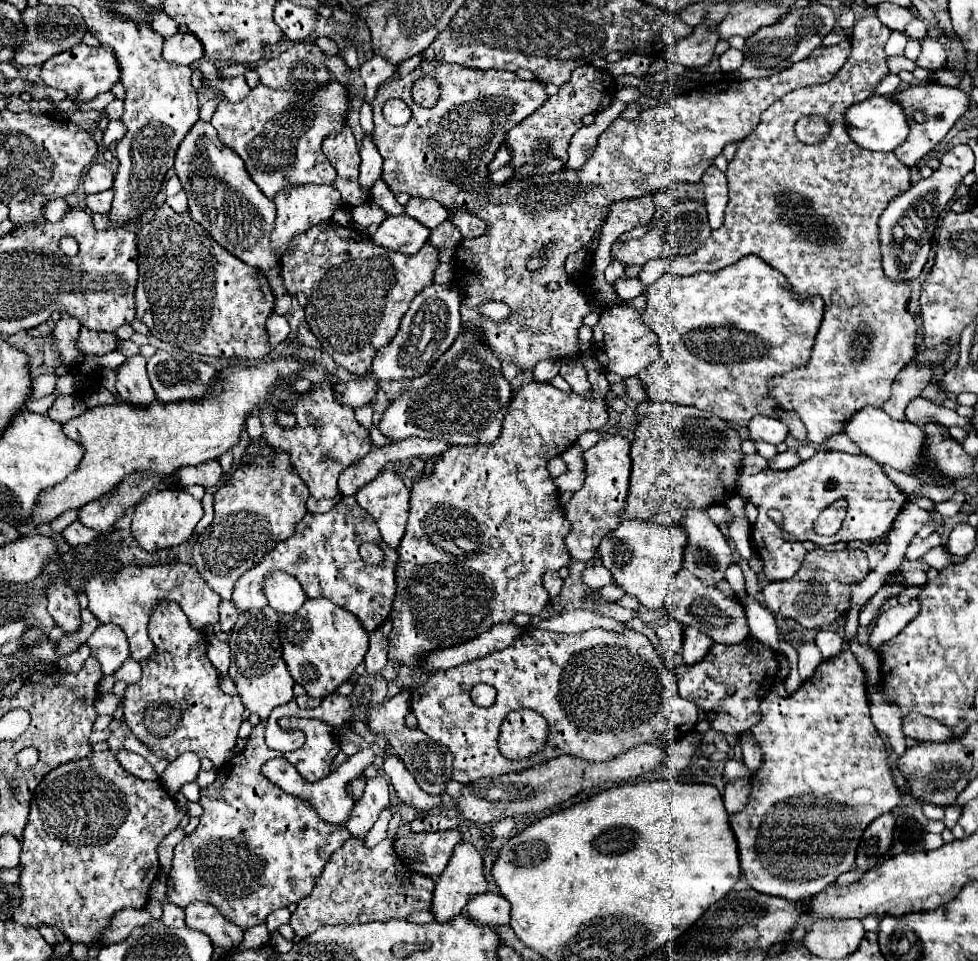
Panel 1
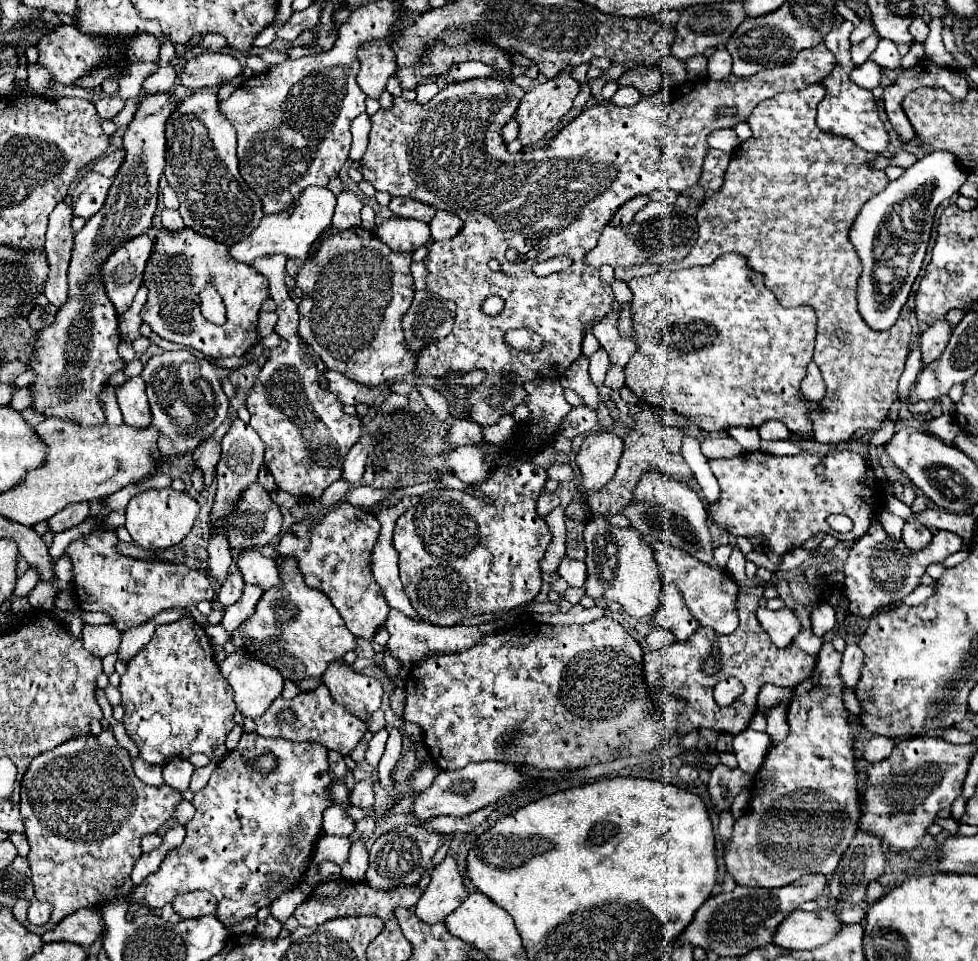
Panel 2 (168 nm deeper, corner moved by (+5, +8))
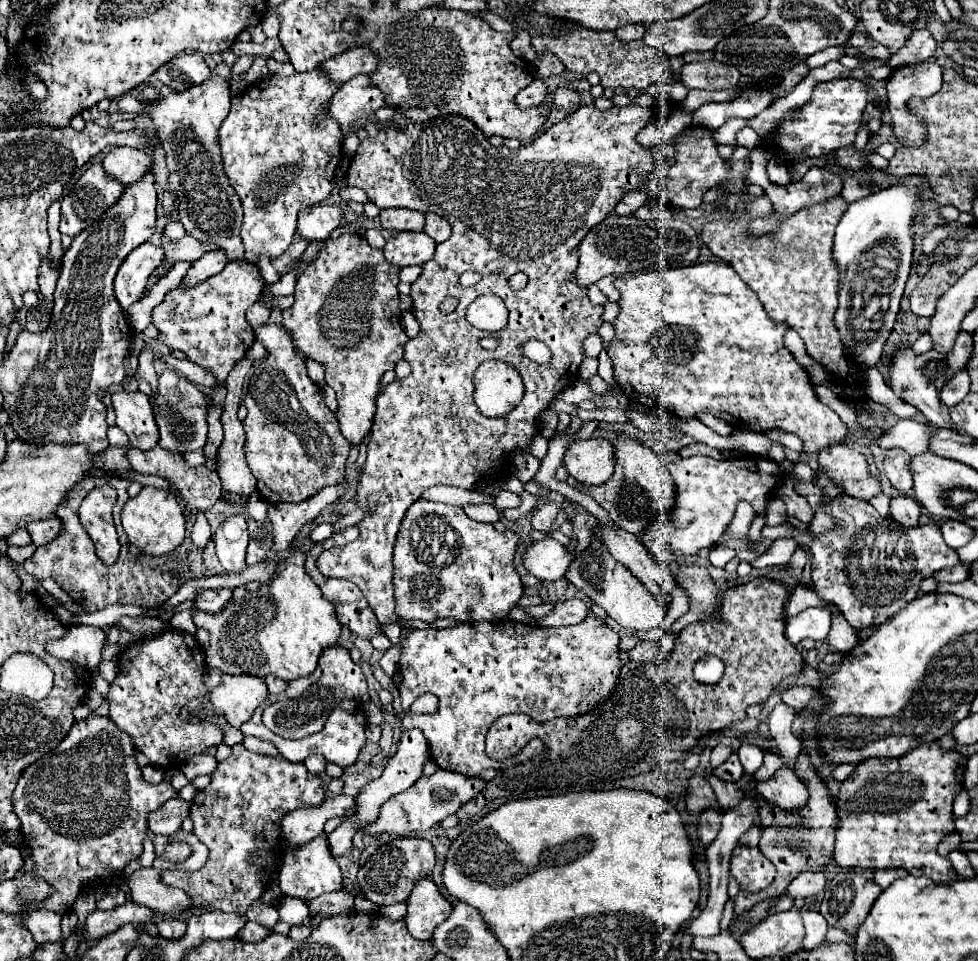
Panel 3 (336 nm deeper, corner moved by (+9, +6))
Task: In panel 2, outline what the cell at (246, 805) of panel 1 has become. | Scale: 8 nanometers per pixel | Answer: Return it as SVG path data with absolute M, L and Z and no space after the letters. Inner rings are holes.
M243 732L237 748L227 752L225 758L217 764L207 786L195 792L195 816L185 826L187 836L183 844L173 848L163 858L159 870L133 890L129 902L143 898L153 910L163 908L167 902L173 902L177 894L207 890L217 898L219 920L225 926L235 926L243 918L255 916L259 908L269 906L281 894L299 886L311 862L315 844L323 834L321 816L323 810L329 806L329 798L325 792L331 782L327 752L329 750L325 750L325 746L317 746L317 742L289 742L281 738L263 738L257 732ZM267 752L277 756L279 766L271 774L261 774L253 770L249 762L257 754Z

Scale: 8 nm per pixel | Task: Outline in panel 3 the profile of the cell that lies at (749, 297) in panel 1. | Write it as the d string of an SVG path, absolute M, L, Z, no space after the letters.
M701 262L701 264L691 264L691 266L685 266L685 268L655 270L655 272L645 272L645 274L627 274L627 276L619 276L613 284L621 292L621 298L619 298L621 312L613 320L615 336L613 336L611 346L607 348L607 354L613 360L615 380L617 380L619 388L623 390L623 394L629 400L633 400L637 404L643 404L647 408L657 406L657 408L663 408L663 410L673 410L681 418L695 418L697 412L709 412L709 414L713 414L717 418L723 418L735 430L767 432L767 430L779 428L779 430L797 434L803 440L803 444L805 444L805 452L819 452L827 444L847 442L847 426L841 422L841 418L831 408L827 408L825 404L819 402L819 398L815 396L809 372L805 368L801 368L797 364L797 360L793 358L793 354L785 348L783 336L785 336L785 332L789 328L785 324L775 324L775 322L769 320L767 312L763 310L763 306L757 300L757 294L737 276L737 272L733 272L733 268L729 264L723 264L723 262Z

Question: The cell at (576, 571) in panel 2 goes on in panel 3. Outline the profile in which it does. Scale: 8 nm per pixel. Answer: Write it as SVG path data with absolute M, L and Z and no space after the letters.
M547 536L545 540L531 544L521 556L521 562L527 572L539 580L559 580L565 578L565 572L573 562L573 554L563 544Z

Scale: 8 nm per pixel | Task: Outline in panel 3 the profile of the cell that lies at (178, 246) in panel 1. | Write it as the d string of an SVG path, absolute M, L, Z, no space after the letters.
M247 260L229 262L221 274L215 274L197 288L179 286L153 310L153 324L159 330L159 340L171 350L181 350L189 362L209 370L217 386L223 386L231 368L255 342L255 334L245 320L245 310L259 300L263 286L265 282L259 268Z

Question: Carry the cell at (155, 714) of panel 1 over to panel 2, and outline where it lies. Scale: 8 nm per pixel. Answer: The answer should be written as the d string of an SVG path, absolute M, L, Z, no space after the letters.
M183 616L177 622L155 628L151 642L145 648L141 648L137 656L129 660L127 672L121 676L119 692L121 692L121 706L125 710L125 722L123 722L125 730L135 740L139 756L149 764L163 764L171 756L189 758L195 752L213 758L213 748L225 744L229 730L235 726L233 690L229 690L229 682L221 678L205 630L197 626L191 616Z

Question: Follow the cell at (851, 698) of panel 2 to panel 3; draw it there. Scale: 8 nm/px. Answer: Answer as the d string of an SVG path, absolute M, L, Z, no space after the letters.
M797 684L789 686L781 696L781 700L795 710L803 710L807 702L811 702L811 698L819 698L819 690L809 688L809 686L797 686Z

